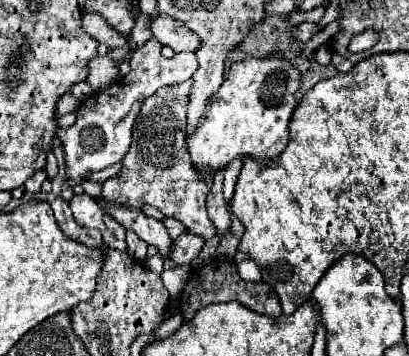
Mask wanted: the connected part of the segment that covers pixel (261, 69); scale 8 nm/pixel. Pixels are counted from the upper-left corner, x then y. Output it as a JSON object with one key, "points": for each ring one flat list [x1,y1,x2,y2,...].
{"points":[[277,53,267,59,247,57,233,63,219,91,207,101,197,131,187,139,193,167,217,171,239,155,249,155,259,163,281,155,289,141,291,111,297,107,297,99,293,97,299,93,301,81,301,71]]}

